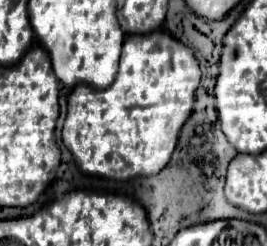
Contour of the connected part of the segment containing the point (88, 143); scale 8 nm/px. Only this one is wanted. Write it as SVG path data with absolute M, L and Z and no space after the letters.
M156 29L152 33L134 33L134 35L128 35L124 39L124 45L122 45L122 55L120 55L120 69L116 73L116 81L106 87L106 89L94 89L90 85L76 85L68 97L68 115L66 115L66 121L64 121L64 129L62 129L62 141L64 145L72 151L78 167L84 171L84 173L90 173L90 175L100 175L100 177L108 177L108 179L116 179L116 181L128 181L132 177L140 177L140 175L156 175L158 171L162 171L170 157L172 157L172 151L176 147L176 141L178 141L178 133L182 129L182 125L186 123L186 119L190 117L192 113L192 103L194 103L194 93L200 85L200 65L198 65L198 59L194 55L194 51L190 47L186 47L184 43L180 43L176 37L172 37L168 31L162 31L162 29Z

